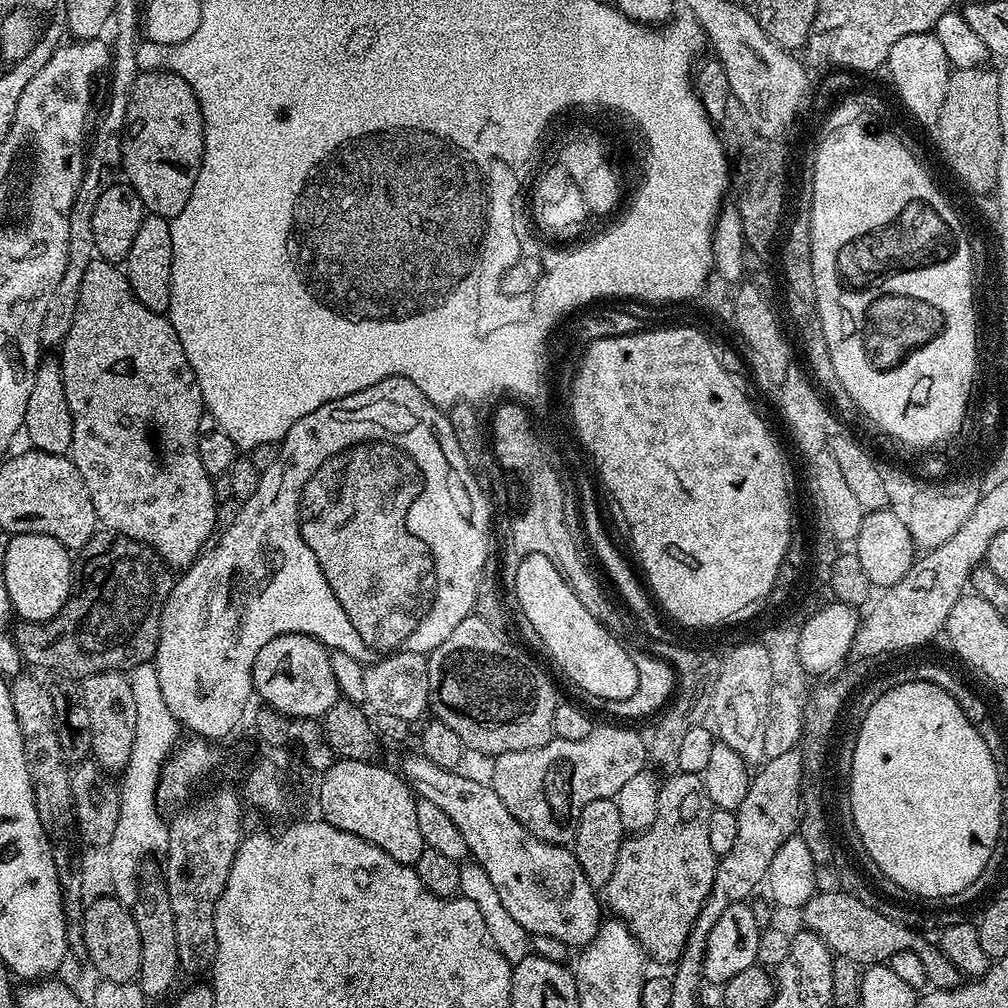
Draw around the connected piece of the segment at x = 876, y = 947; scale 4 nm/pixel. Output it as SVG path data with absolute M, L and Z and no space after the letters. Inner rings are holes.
M819 891L807 900L800 915L804 922L803 927L807 931L818 933L835 955L850 958L861 967L887 963L894 954L910 950L921 959L928 983L933 989L950 989L961 985L962 974L945 958L944 952L935 941L930 942L925 937L927 935L919 929L886 918L853 895L842 891Z

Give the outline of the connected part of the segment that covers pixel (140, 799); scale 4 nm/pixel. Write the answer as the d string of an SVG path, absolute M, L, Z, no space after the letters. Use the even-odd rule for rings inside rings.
M153 661L140 663L138 666L129 669L127 677L130 682L130 690L133 691L134 706L137 709L137 725L134 728L134 743L130 750L130 759L127 766L121 771L118 782L118 821L113 831L113 837L110 838L108 845L105 845L102 866L106 884L110 887L107 889L110 889L111 895L120 900L123 905L132 907L137 902L137 894L142 878L140 877L140 870L144 860L152 853L161 855L167 850L168 824L165 819L162 820L158 808L160 807L160 801L157 798L157 787L160 785L160 776L164 764L179 741L180 727L163 699L162 690L159 689L156 666Z

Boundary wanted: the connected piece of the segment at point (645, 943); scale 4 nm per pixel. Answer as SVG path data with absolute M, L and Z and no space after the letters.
M677 771L676 776L672 776L669 780L665 779L660 785L660 797L658 798L658 810L654 822L645 832L637 832L629 835L625 839L624 845L618 850L618 862L614 862L614 874L610 874L610 882L606 886L608 892L608 900L606 896L606 904L613 908L617 917L623 918L628 929L636 936L636 941L640 947L644 949L645 957L657 960L660 964L675 965L677 958L682 954L682 950L686 946L686 938L690 938L690 930L694 926L694 922L698 918L698 914L702 910L702 906L706 902L706 894L710 894L710 886L714 882L714 874L716 873L716 862L718 857L714 854L714 850L710 850L710 814L712 813L712 803L706 794L706 786L704 785L703 775L694 772Z

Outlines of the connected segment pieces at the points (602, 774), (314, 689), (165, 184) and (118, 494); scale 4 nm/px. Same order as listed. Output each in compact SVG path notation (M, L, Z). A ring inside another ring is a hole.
M608 724L605 728L593 727L592 732L582 738L582 742L566 742L554 738L538 750L518 750L495 757L491 761L490 783L498 798L502 798L502 806L506 806L506 810L510 810L510 814L518 818L523 828L530 830L530 834L551 844L568 846L575 841L576 824L580 821L582 810L586 810L586 806L595 800L615 798L629 778L645 771L649 760L645 737L643 740L632 728L615 728Z
M282 634L262 650L258 650L258 658L254 658L254 670L252 671L252 686L257 697L261 696L267 707L278 710L284 716L290 716L300 722L308 722L311 716L322 718L334 706L336 700L341 699L338 690L338 682L334 682L334 670L330 670L330 652L321 641L313 636L302 634Z
M144 70L134 82L128 107L128 126L124 129L122 176L142 198L145 209L153 216L177 216L194 190L198 170L204 161L204 119L194 90L177 72Z
M94 259L90 262L90 266L86 266L86 274L82 274L82 286L78 290L78 306L74 310L74 323L70 325L70 334L66 334L64 343L59 349L58 359L60 373L64 379L66 402L70 406L70 414L74 422L74 438L72 439L70 458L74 462L78 474L82 474L82 478L86 482L86 490L90 490L90 498L94 502L97 521L103 527L105 524L108 527L105 529L109 533L116 536L128 536L132 540L137 540L139 544L156 549L160 559L169 568L187 570L199 558L200 553L205 551L209 541L213 539L218 497L213 477L209 476L202 466L202 458L198 458L196 435L198 434L198 422L206 415L204 399L200 393L194 370L186 358L186 350L182 350L182 342L178 342L178 334L174 330L171 320L167 315L154 310L146 310L146 306L142 306L142 302L138 302L134 298L128 277L113 261Z

